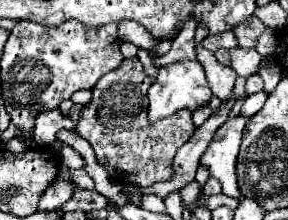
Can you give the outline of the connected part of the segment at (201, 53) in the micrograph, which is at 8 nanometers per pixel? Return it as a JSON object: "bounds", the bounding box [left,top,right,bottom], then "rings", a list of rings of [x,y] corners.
{"bounds":[195,24,237,103],"rings":[[[203,24],[197,26],[195,32],[197,59],[199,59],[201,65],[205,67],[205,73],[207,73],[209,85],[211,85],[211,89],[213,89],[213,95],[219,97],[221,103],[225,103],[225,101],[229,101],[231,95],[233,95],[233,85],[235,85],[235,79],[237,79],[237,73],[235,73],[231,67],[221,65],[211,51],[199,47],[199,41],[201,41],[203,37],[207,37],[208,34],[208,29]]]}

